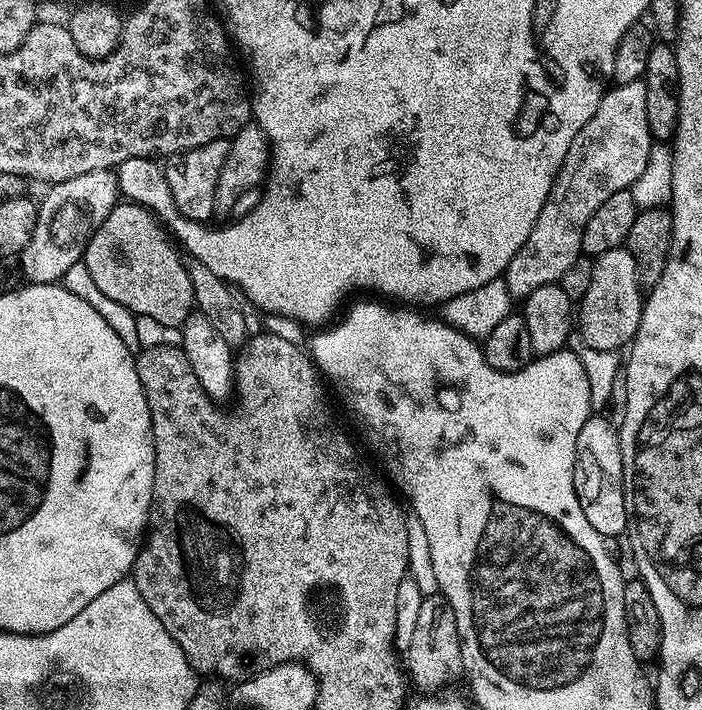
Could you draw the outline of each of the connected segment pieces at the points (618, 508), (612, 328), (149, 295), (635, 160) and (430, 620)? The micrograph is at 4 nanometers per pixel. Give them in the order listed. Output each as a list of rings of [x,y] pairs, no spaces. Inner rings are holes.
[[[589,415],[578,434],[576,450],[574,490],[578,494],[582,514],[586,514],[586,522],[590,522],[590,526],[594,526],[594,530],[598,530],[598,534],[602,537],[611,538],[620,535],[623,537],[628,531],[628,515],[624,497],[619,431],[610,426],[607,415]]]
[[[627,247],[606,250],[606,254],[595,257],[594,279],[590,281],[590,290],[586,290],[586,298],[578,301],[578,336],[580,332],[581,338],[584,339],[583,347],[611,352],[627,349],[640,325],[645,299],[646,296],[638,278],[638,266],[634,262],[634,254],[630,254]]]
[[[118,202],[114,210],[106,214],[102,226],[94,230],[84,251],[83,261],[86,270],[90,270],[94,283],[100,287],[102,294],[106,294],[106,298],[118,302],[118,306],[126,306],[126,310],[133,312],[136,317],[146,315],[162,322],[162,326],[180,328],[197,307],[194,288],[191,286],[188,273],[189,265],[183,259],[185,260],[185,257],[181,249],[177,247],[163,223],[153,213],[140,204]]]
[[[643,80],[616,84],[609,87],[604,93],[598,110],[594,110],[594,118],[578,130],[574,142],[570,142],[570,150],[566,150],[566,158],[560,167],[560,173],[552,187],[552,193],[546,198],[546,206],[542,206],[542,214],[538,214],[538,222],[534,222],[534,230],[530,230],[530,238],[514,254],[510,262],[512,267],[512,286],[510,294],[514,298],[517,292],[523,292],[525,296],[531,294],[528,288],[538,290],[536,284],[546,286],[555,284],[566,274],[566,269],[582,255],[582,230],[586,230],[586,222],[590,222],[590,214],[610,198],[610,194],[618,194],[631,189],[634,182],[638,182],[642,170],[646,170],[648,155],[653,146],[652,135],[646,122],[646,86]]]
[[[439,594],[434,596],[425,596],[424,601],[422,602],[422,607],[418,609],[418,622],[414,625],[414,638],[410,638],[410,646],[406,649],[406,656],[408,656],[408,668],[406,664],[407,675],[410,677],[411,683],[413,680],[418,687],[424,688],[420,690],[444,690],[447,689],[444,688],[447,684],[454,683],[459,676],[461,679],[462,673],[464,672],[464,663],[462,662],[462,646],[460,645],[460,635],[458,634],[458,622],[454,618],[454,610],[445,596]]]

